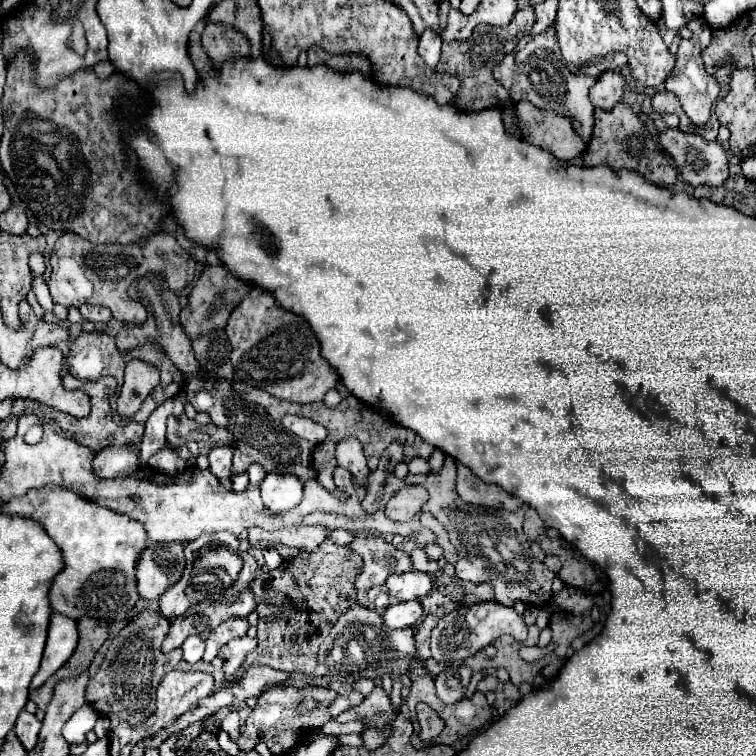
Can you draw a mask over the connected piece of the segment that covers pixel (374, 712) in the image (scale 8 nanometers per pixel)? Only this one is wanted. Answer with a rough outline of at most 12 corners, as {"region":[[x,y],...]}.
{"region":[[382,685],[336,717],[362,719],[360,733],[368,751],[382,747],[392,731],[396,711]]}

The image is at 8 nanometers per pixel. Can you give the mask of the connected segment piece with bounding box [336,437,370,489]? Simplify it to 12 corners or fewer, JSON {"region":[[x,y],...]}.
{"region":[[354,437],[336,445],[336,461],[360,487],[368,487],[370,469]]}

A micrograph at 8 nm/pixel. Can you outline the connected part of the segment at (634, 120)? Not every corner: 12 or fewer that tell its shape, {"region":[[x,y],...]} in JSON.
{"region":[[630,105],[596,109],[586,167],[670,187],[676,167]]}

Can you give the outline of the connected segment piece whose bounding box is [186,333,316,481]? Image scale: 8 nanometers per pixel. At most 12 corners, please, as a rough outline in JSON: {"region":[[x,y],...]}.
{"region":[[226,333],[192,343],[186,397],[228,429],[232,475],[316,479],[314,445],[234,393]]}

